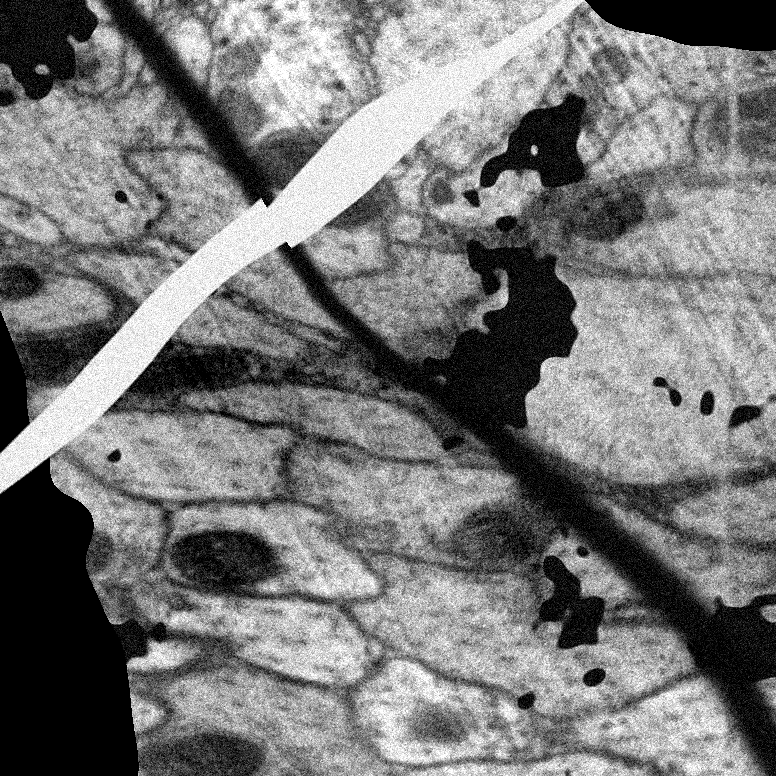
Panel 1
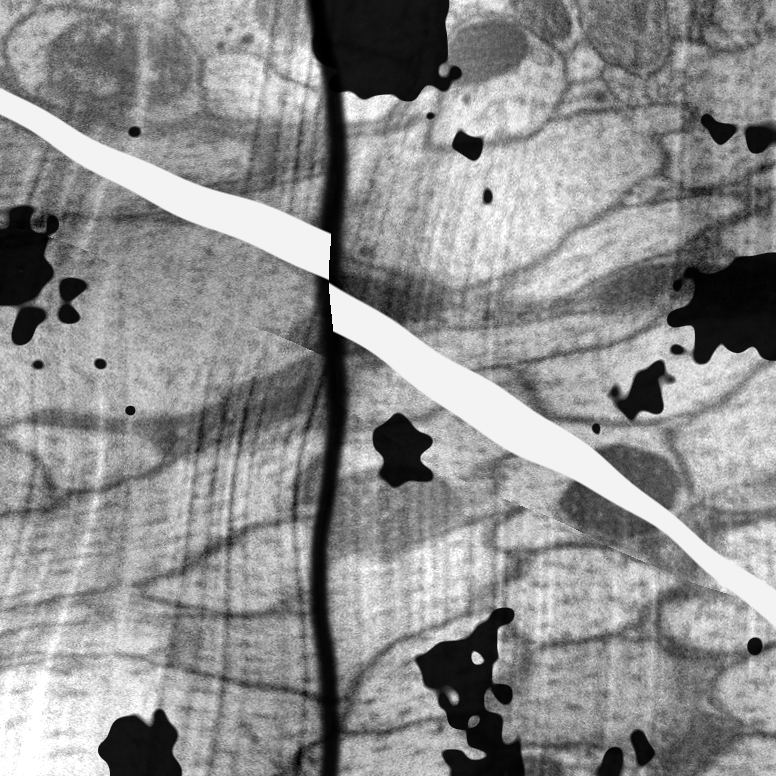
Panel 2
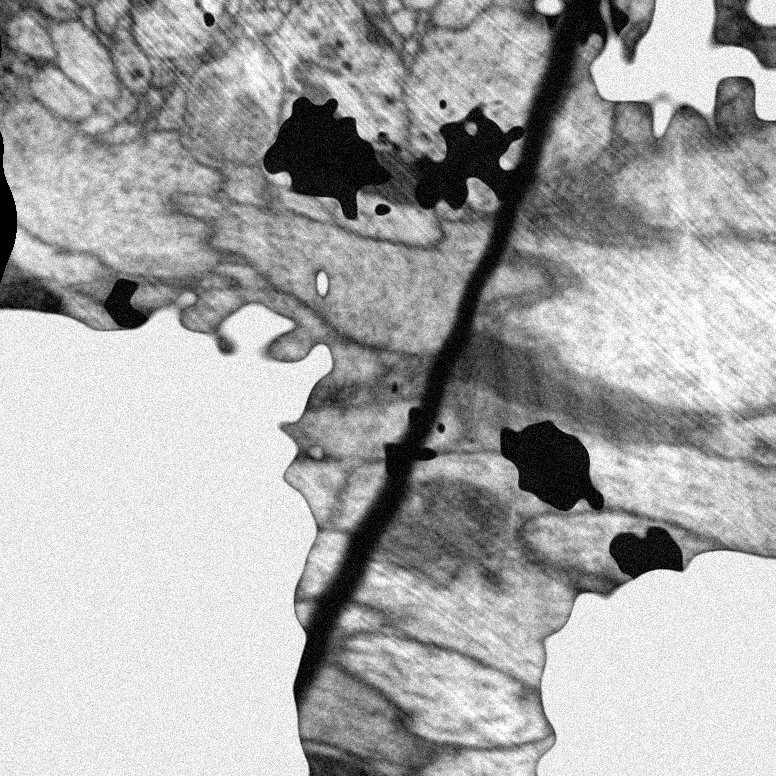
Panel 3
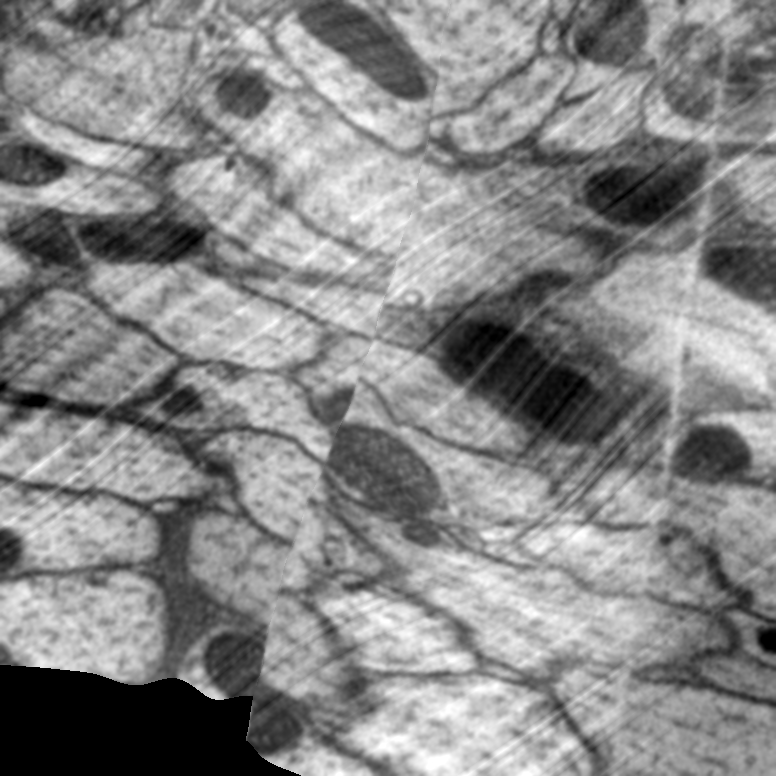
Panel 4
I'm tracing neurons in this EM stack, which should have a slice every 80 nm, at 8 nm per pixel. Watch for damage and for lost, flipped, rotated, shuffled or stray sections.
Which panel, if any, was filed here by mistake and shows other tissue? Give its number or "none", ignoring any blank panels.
none

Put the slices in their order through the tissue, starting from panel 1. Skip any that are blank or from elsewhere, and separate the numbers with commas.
1, 2, 3, 4

